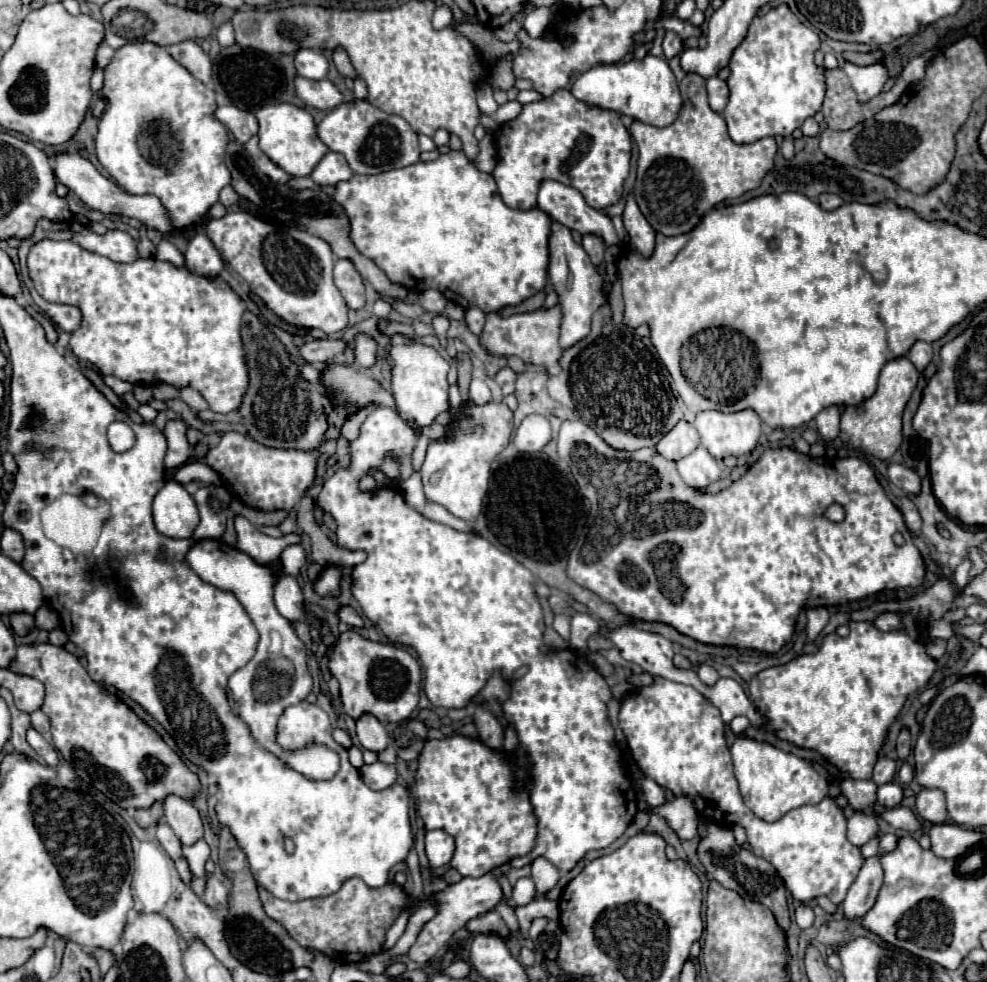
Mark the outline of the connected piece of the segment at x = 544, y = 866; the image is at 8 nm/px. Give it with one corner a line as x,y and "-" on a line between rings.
536,858
532,862
532,880
536,884
536,890
540,896
548,894
560,878
560,872
556,866
552,866
546,858

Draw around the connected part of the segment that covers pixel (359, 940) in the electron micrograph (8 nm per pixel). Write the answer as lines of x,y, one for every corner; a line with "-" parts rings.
350,878
336,894
328,898
288,902
272,898
272,894
260,890
260,900
266,914
280,922
300,946
318,950
336,962
360,962
366,956
376,954
384,942
388,926
398,918
398,912
410,904
410,896
406,896
400,886
386,884
372,890
358,878

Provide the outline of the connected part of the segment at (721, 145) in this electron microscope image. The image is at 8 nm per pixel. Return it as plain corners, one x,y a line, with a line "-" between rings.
688,72
682,78
680,88
682,88
684,106
676,122
664,128
656,128
656,126
648,126
644,122
634,120
630,126
630,135
640,150
640,158
638,158
638,186
640,188
636,188
636,192
640,194
634,194
634,196
640,202
640,212
644,214
644,218
650,222
650,226
656,232
662,232
664,236
690,232
714,204
722,200
738,198
744,192
758,188
764,174
774,166
774,154
778,150
774,138
762,138
752,144
734,144
732,138
726,134
724,118
708,106
706,78
702,78
700,74

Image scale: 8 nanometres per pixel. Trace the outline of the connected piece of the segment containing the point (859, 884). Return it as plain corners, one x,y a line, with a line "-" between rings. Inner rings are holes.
866,858
856,882
852,884
852,888
848,890
848,896
842,902
842,910
844,916
848,920
858,920
862,918
876,902
878,890
882,886
882,866
880,866
880,858

